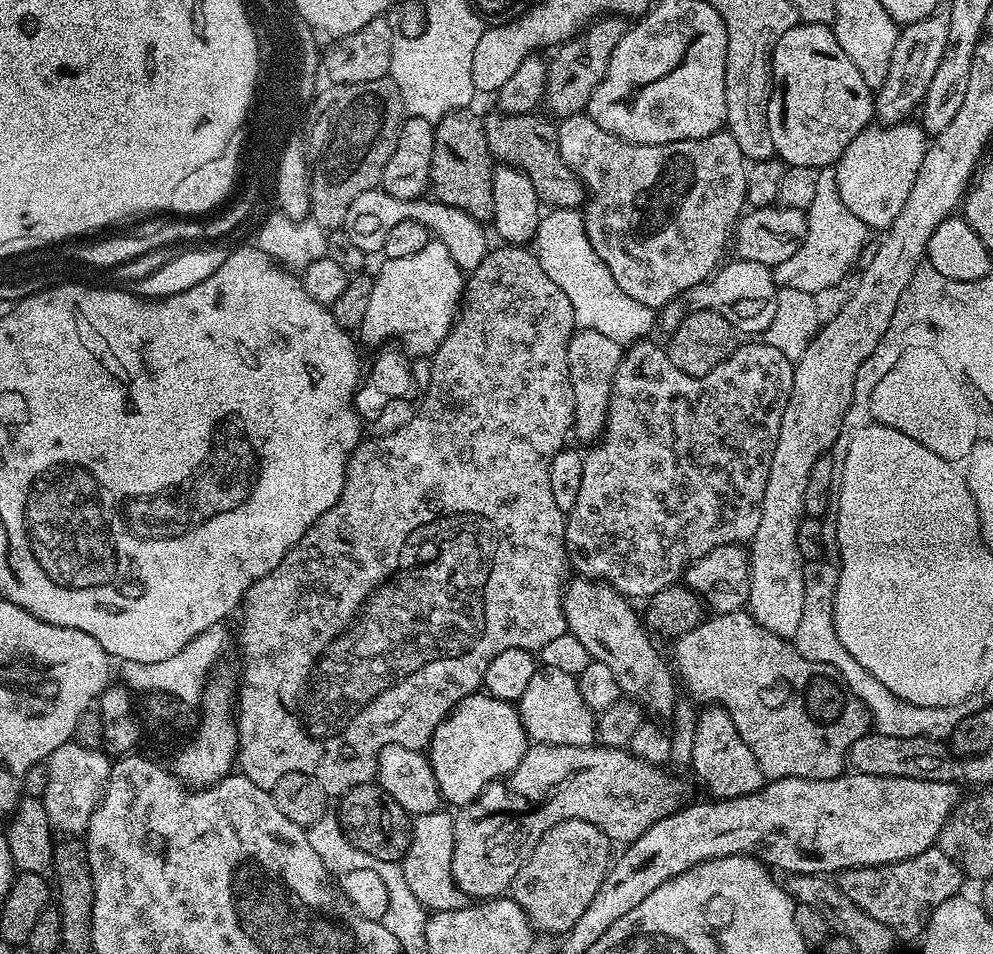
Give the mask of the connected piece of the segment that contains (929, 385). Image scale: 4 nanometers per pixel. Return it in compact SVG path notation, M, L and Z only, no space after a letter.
M905 348L901 351L894 370L872 389L871 408L871 419L875 423L893 428L901 436L914 438L914 442L922 442L922 446L934 450L938 458L962 456L968 452L972 432L976 432L976 420L972 420L972 408L968 408L964 392L960 392L956 380L948 376L948 368L925 349Z

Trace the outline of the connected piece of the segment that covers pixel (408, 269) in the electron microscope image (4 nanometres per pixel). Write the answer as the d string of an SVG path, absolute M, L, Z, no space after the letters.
M429 239L418 254L406 258L384 260L380 273L374 276L374 294L366 318L358 329L361 341L368 344L387 345L393 336L400 340L399 347L409 357L431 357L442 346L449 330L456 322L458 309L464 299L465 273L450 258L450 250L442 241Z

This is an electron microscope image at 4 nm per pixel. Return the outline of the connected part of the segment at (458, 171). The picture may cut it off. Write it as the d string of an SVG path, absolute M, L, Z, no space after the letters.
M461 110L446 115L435 123L434 150L431 152L429 185L435 199L454 206L475 220L491 221L494 210L494 161L486 146L483 121Z

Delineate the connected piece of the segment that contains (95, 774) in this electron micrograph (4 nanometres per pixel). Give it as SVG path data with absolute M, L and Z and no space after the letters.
M69 742L49 754L46 763L46 794L42 799L53 833L64 838L83 837L88 831L90 814L94 814L104 796L113 761L109 753L100 748L87 748Z

